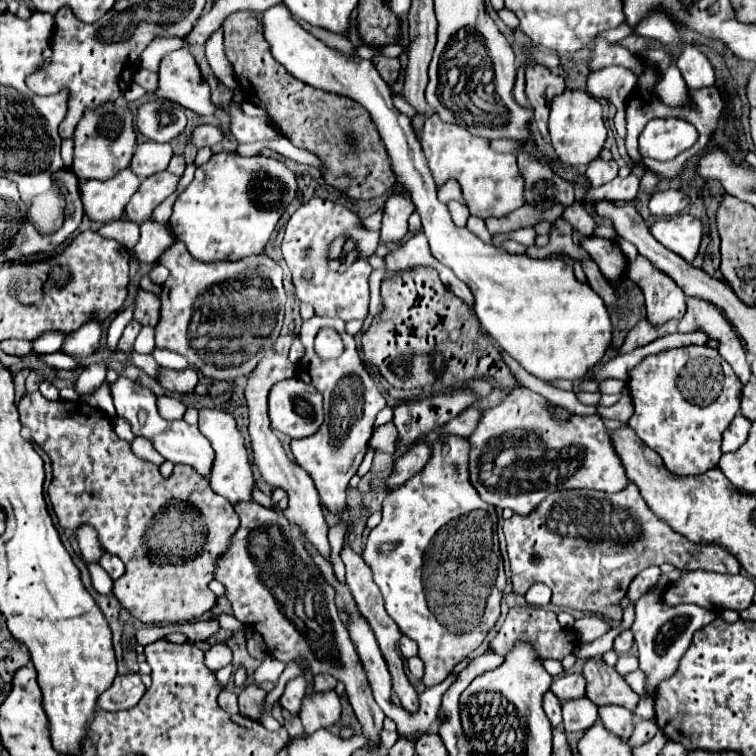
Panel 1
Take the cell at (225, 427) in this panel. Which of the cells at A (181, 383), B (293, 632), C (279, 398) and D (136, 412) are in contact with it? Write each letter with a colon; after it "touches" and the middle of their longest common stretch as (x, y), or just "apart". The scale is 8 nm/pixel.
A: apart
B: touches (242, 501)
C: apart
D: touches (211, 447)

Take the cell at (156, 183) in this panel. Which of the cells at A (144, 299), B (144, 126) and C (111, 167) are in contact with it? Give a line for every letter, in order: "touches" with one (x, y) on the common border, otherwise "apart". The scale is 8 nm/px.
A: apart
B: apart
C: apart

